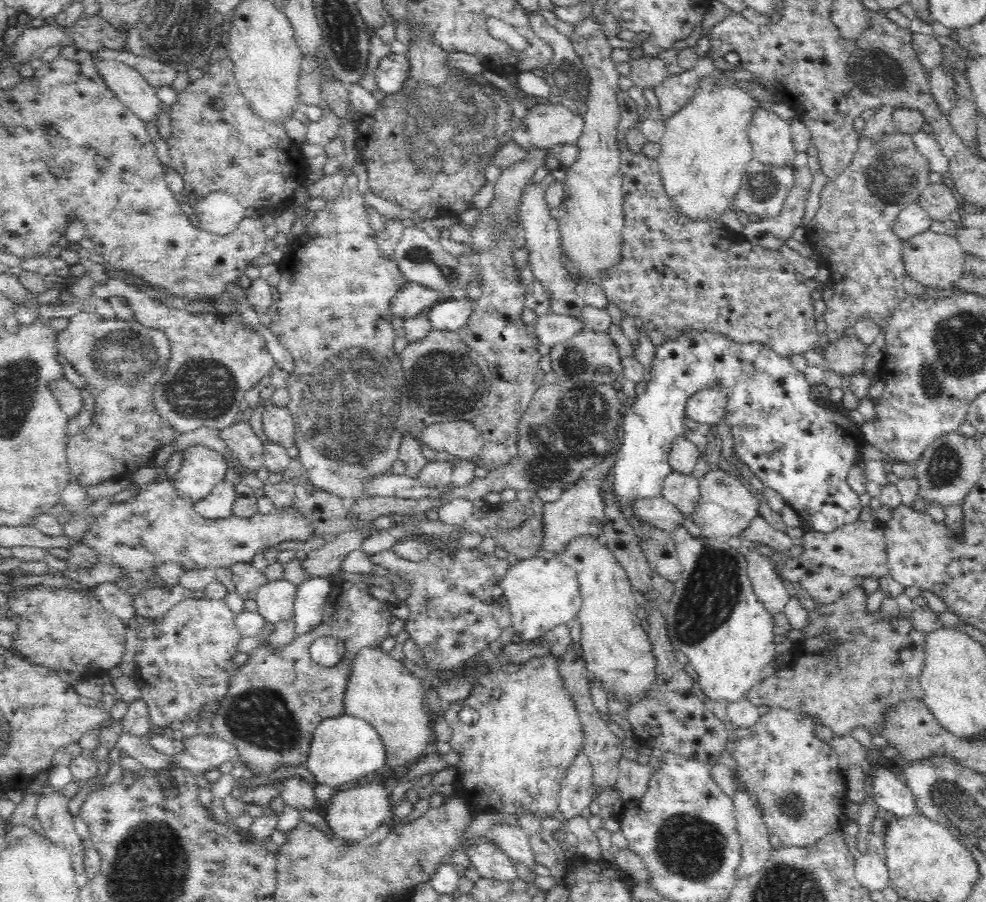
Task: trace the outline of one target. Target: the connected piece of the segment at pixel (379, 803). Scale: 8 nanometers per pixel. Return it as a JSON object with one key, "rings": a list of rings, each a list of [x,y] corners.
{"rings":[[[361,782],[336,791],[321,811],[331,830],[340,838],[348,841],[360,841],[368,838],[380,825],[392,823],[394,807],[395,804],[382,783]]]}

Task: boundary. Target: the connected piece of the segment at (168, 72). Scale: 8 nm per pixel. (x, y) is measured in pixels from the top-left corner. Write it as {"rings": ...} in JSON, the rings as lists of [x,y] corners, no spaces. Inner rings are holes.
{"rings":[[[102,50],[95,55],[100,61],[118,60],[128,64],[130,67],[139,70],[139,73],[155,87],[170,87],[176,79],[177,72],[170,66],[144,56],[135,56],[129,51]]]}

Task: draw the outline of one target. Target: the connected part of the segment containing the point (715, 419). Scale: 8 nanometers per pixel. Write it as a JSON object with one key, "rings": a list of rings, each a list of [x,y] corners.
{"rings":[[[721,386],[702,388],[689,398],[685,415],[696,423],[716,426],[725,419],[728,400],[730,398]]]}

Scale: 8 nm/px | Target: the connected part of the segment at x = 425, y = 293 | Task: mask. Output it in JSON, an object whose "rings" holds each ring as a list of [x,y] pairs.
{"rings":[[[408,281],[393,298],[391,311],[394,317],[408,319],[416,316],[416,314],[427,312],[446,298],[447,296],[439,290],[426,288],[417,282]]]}

